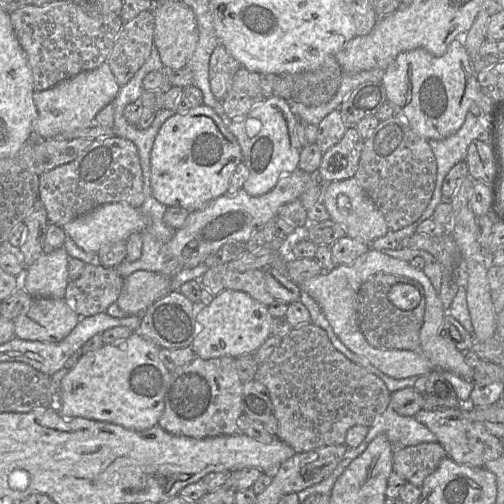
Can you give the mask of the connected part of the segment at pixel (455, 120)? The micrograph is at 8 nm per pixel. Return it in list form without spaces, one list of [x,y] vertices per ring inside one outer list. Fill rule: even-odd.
[[[457,39],[453,40],[443,56],[434,56],[423,48],[401,52],[386,67],[382,77],[387,100],[395,109],[396,115],[406,121],[421,137],[440,140],[456,133],[463,125],[472,104],[477,103],[483,113],[488,116],[494,102],[484,94],[476,78],[473,62],[464,45]]]

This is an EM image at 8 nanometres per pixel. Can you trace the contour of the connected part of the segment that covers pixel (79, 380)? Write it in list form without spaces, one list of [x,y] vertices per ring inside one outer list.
[[[134,331],[121,342],[103,344],[99,349],[83,355],[61,381],[59,413],[65,418],[79,417],[103,421],[135,431],[158,425],[165,409],[165,395],[171,373],[161,361],[159,352],[158,345]]]

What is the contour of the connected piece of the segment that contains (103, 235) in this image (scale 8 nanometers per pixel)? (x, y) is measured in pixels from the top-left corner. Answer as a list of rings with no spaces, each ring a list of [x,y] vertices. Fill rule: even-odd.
[[[113,202],[100,205],[92,211],[62,226],[67,236],[86,252],[97,253],[103,245],[119,240],[126,240],[132,233],[143,233],[146,218],[139,209],[127,203]]]

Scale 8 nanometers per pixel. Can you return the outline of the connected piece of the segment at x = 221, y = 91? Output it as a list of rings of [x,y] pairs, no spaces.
[[[219,43],[213,50],[209,61],[209,79],[211,90],[219,101],[226,97],[241,66],[223,44]]]

